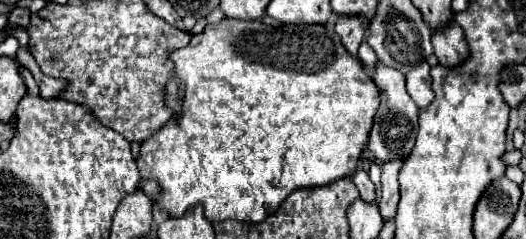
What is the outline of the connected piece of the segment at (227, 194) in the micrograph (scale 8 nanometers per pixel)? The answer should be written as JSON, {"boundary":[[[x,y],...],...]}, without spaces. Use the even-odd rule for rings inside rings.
{"boundary":[[[225,17],[219,23],[209,23],[201,35],[193,35],[193,39],[187,47],[177,49],[169,55],[175,69],[173,69],[173,81],[167,83],[167,87],[165,87],[165,107],[175,109],[179,113],[179,119],[167,121],[155,135],[145,139],[141,143],[139,157],[137,157],[137,167],[139,167],[141,179],[143,181],[153,179],[161,185],[161,193],[153,201],[155,205],[159,205],[159,209],[167,211],[169,217],[181,217],[187,211],[187,207],[193,207],[199,203],[199,205],[203,205],[205,217],[211,223],[227,221],[227,219],[261,223],[265,217],[269,217],[269,213],[273,213],[281,205],[281,201],[285,201],[285,197],[289,193],[293,193],[297,189],[305,189],[305,187],[329,185],[355,171],[359,153],[363,151],[363,147],[367,143],[367,137],[369,137],[369,131],[373,125],[373,117],[377,113],[379,91],[377,91],[377,87],[373,87],[373,81],[367,75],[367,71],[363,69],[363,65],[359,63],[359,59],[351,57],[347,53],[347,49],[341,45],[341,39],[333,31],[333,27],[335,27],[335,17],[331,17],[323,25],[285,25],[285,23],[271,25],[267,21],[243,21],[243,19]],[[181,85],[185,85],[183,97],[177,95],[177,87],[181,87]]]}

